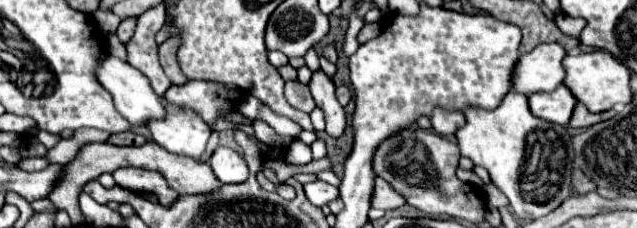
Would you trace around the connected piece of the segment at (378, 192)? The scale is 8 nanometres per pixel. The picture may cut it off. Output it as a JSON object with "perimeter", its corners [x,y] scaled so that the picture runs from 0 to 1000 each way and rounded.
{"perimeter":[[[589,776],[589,811],[586,811],[586,846],[582,846],[582,908],[611,925],[611,917],[626,917],[633,899],[636,899],[636,873],[626,864],[626,846],[614,838],[608,794]]]}

